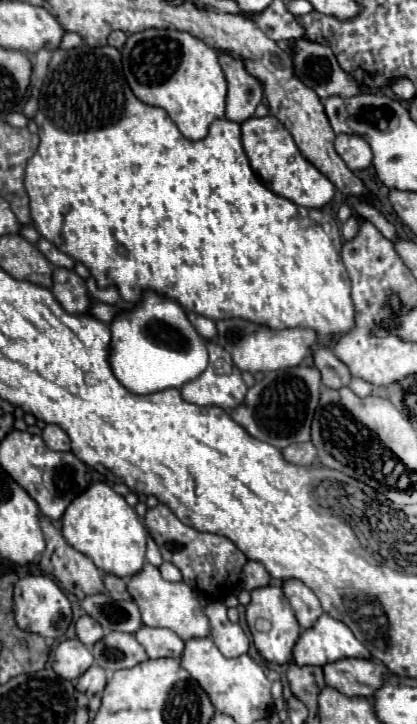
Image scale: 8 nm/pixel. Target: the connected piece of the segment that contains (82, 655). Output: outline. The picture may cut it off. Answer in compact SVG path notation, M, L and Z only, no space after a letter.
M66 639L56 647L52 667L62 679L74 681L84 671L88 671L92 663L94 663L94 657L84 643L80 643L78 639Z

